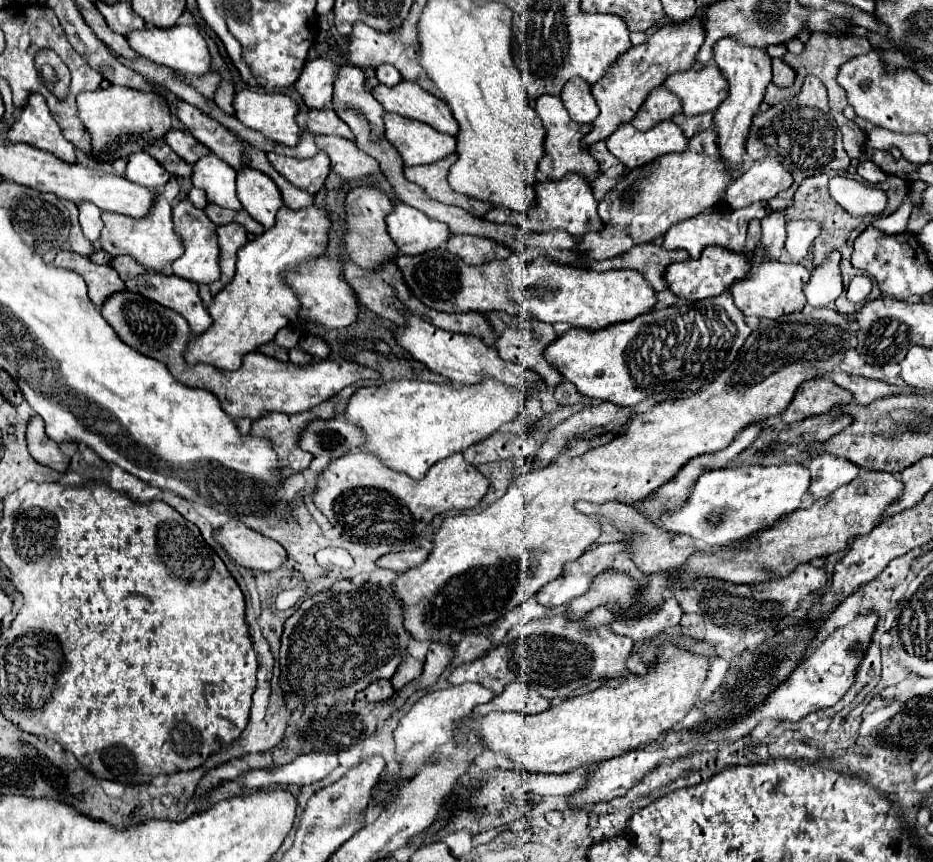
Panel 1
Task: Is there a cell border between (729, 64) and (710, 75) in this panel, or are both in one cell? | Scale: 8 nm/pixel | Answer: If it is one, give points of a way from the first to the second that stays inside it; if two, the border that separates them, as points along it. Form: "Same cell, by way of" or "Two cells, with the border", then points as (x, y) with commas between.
Two cells, with the border (712, 63), (715, 63), (720, 68), (720, 71), (724, 74), (724, 77), (726, 77), (726, 79), (728, 80), (729, 85), (728, 98), (714, 112)

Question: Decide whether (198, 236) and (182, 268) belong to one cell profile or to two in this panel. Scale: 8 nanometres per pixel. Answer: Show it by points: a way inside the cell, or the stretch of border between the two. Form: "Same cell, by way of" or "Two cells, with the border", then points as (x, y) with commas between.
Same cell, by way of (195, 253)

